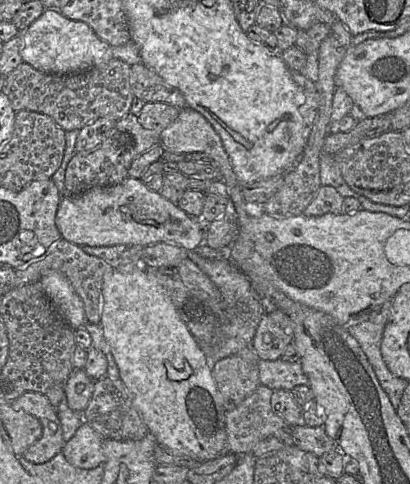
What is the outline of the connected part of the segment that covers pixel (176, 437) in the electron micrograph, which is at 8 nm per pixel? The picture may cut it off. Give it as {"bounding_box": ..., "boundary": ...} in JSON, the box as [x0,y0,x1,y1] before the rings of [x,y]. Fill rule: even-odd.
{"bounding_box":[100,267,230,462],"boundary":[[[137,267],[132,272],[121,272],[113,268],[103,284],[100,324],[118,367],[120,380],[157,443],[174,454],[182,454],[201,462],[230,453],[227,452],[226,410],[212,375],[211,362],[180,318],[166,289],[145,267]],[[167,361],[180,371],[184,370],[187,362],[192,374],[182,381],[170,380],[165,367]]]}

